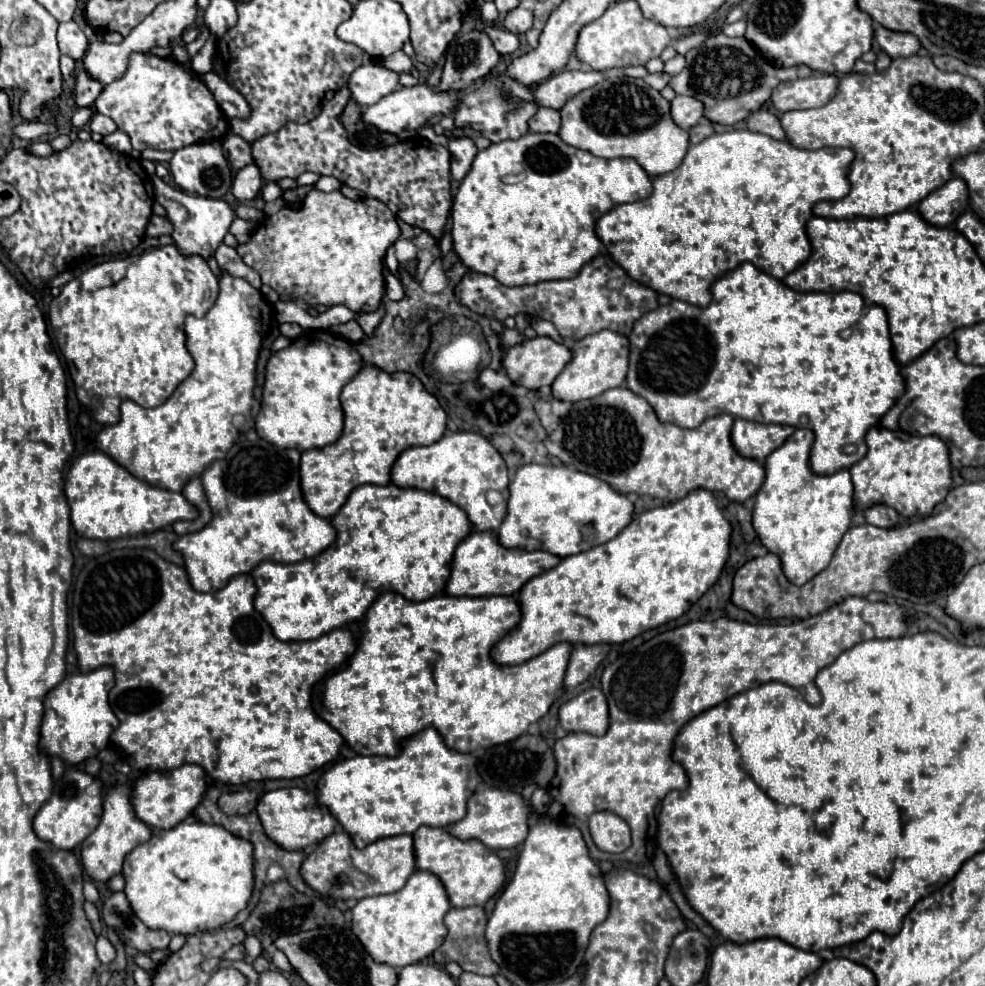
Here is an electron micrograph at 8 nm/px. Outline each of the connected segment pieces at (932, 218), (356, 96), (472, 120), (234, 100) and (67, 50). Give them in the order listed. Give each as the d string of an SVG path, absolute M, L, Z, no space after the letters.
M950 178L936 192L928 194L918 204L918 214L922 220L936 228L950 228L954 220L966 210L968 204L968 188L960 178Z
M368 62L352 72L348 88L352 92L352 100L356 100L360 106L372 106L400 86L398 78L400 76L396 72Z
M492 72L484 78L484 82L466 92L462 98L462 104L456 108L454 122L458 128L470 126L478 132L482 132L490 142L502 142L502 140L516 140L528 132L528 120L536 114L536 104L532 100L530 88L524 88L522 84L516 84L514 80L508 80L504 72Z
M206 72L206 74L200 74L198 78L212 92L214 100L220 104L222 112L228 118L248 116L248 104L246 104L246 100L240 96L240 92L236 92L236 88L232 88L232 84L228 80L220 78L216 72Z
M62 22L58 26L58 46L62 54L80 60L88 50L88 40L76 22Z

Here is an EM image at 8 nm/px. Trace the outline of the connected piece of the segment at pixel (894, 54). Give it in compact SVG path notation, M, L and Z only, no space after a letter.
M874 24L874 40L892 60L914 56L920 48L920 40L916 40L916 36L904 32L892 32L880 24Z

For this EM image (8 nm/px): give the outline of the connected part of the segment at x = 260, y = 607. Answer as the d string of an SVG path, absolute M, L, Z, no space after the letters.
M364 484L352 490L344 506L330 518L336 528L336 540L318 556L296 564L262 562L250 574L256 584L254 608L282 642L314 640L322 634L356 622L368 610L368 604L384 592L394 592L406 600L420 602L440 594L450 578L450 562L456 546L472 532L466 514L450 500L416 488L398 488L394 484Z

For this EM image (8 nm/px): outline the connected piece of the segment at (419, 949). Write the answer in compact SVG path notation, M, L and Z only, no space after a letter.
M414 872L402 890L358 900L350 910L352 932L374 962L404 968L428 958L442 944L446 936L442 918L450 908L442 882L430 872Z

